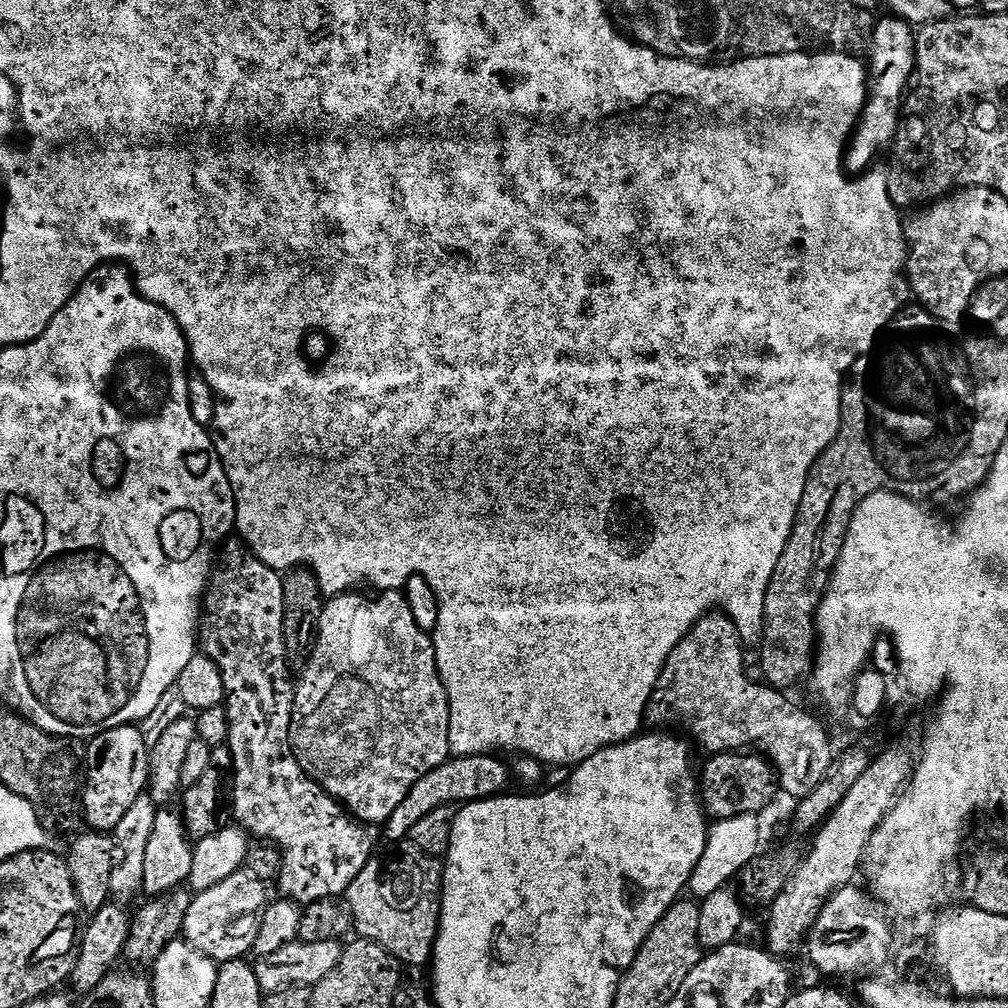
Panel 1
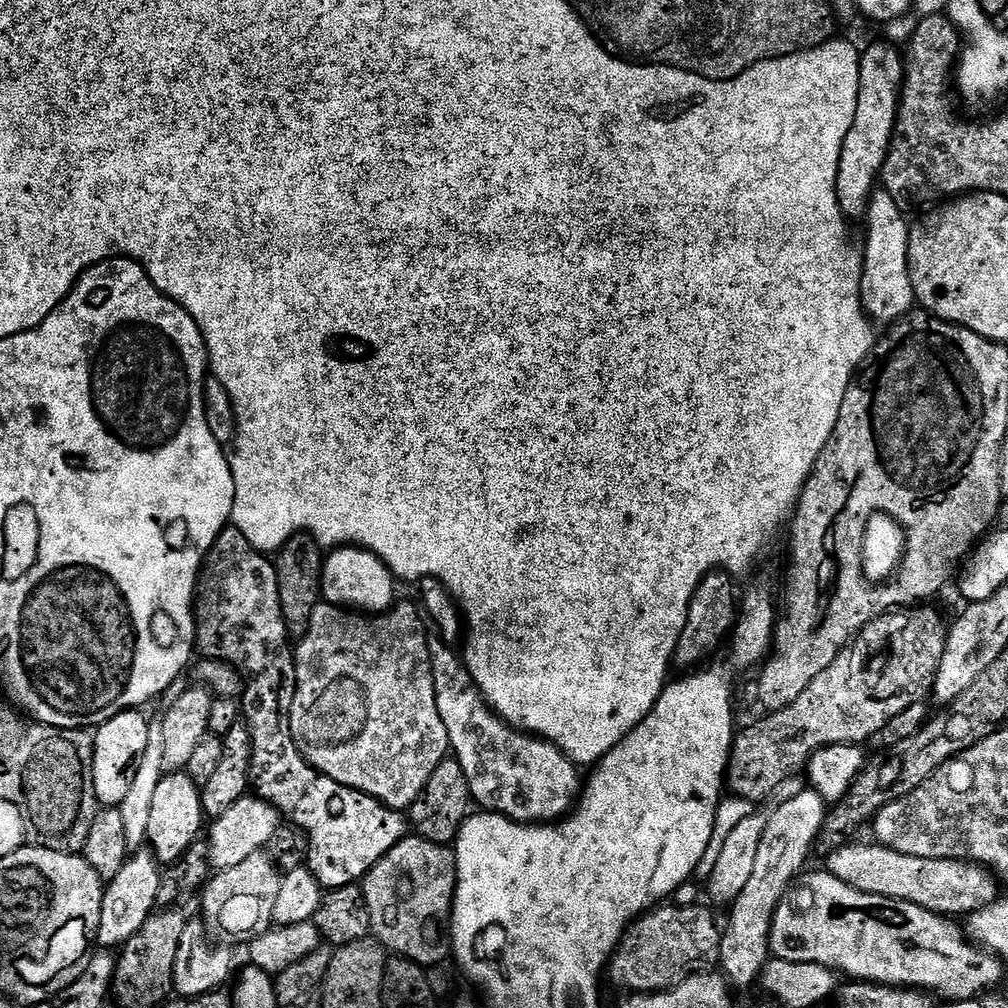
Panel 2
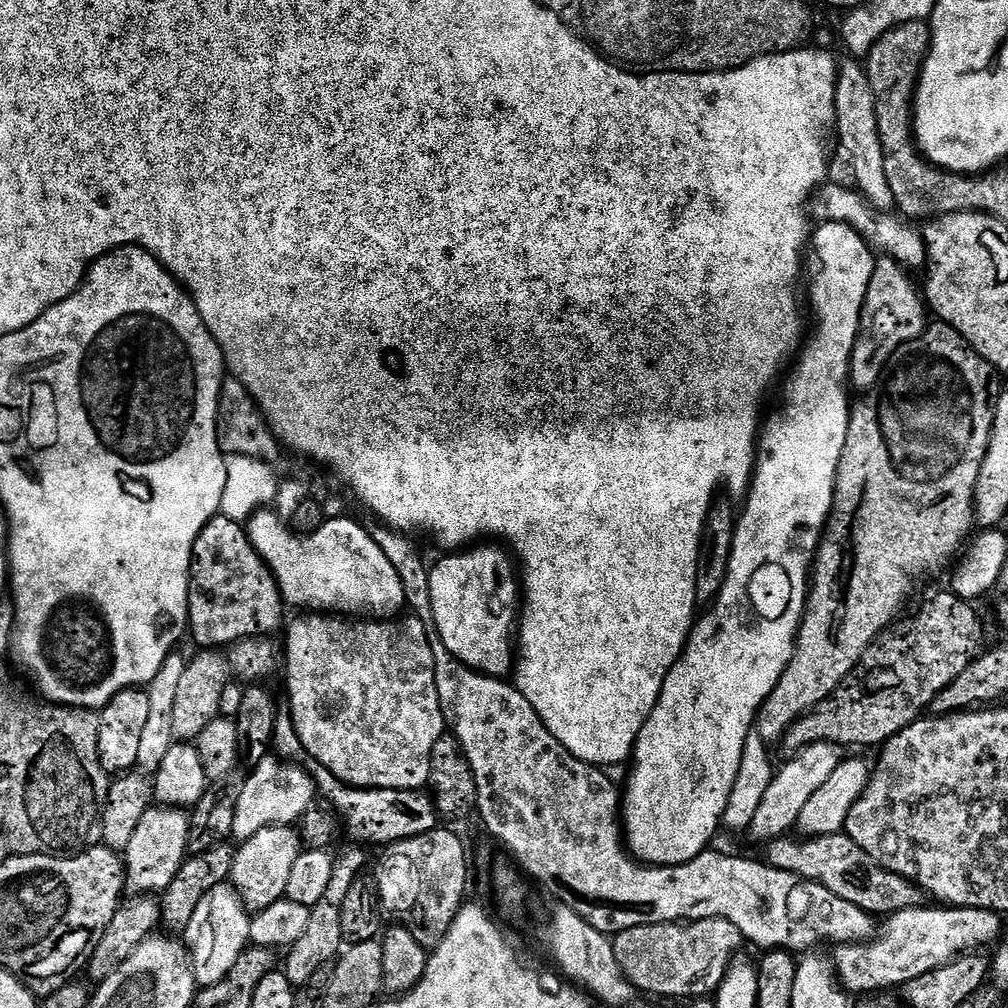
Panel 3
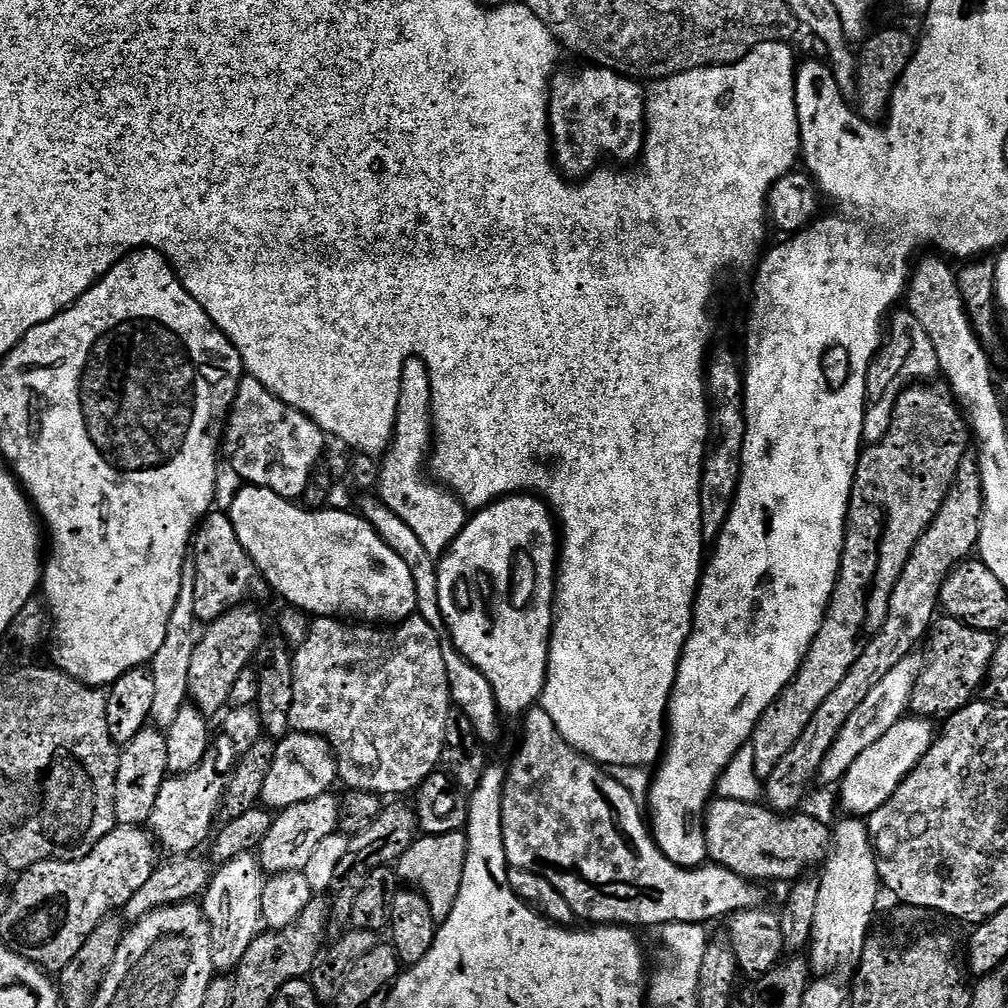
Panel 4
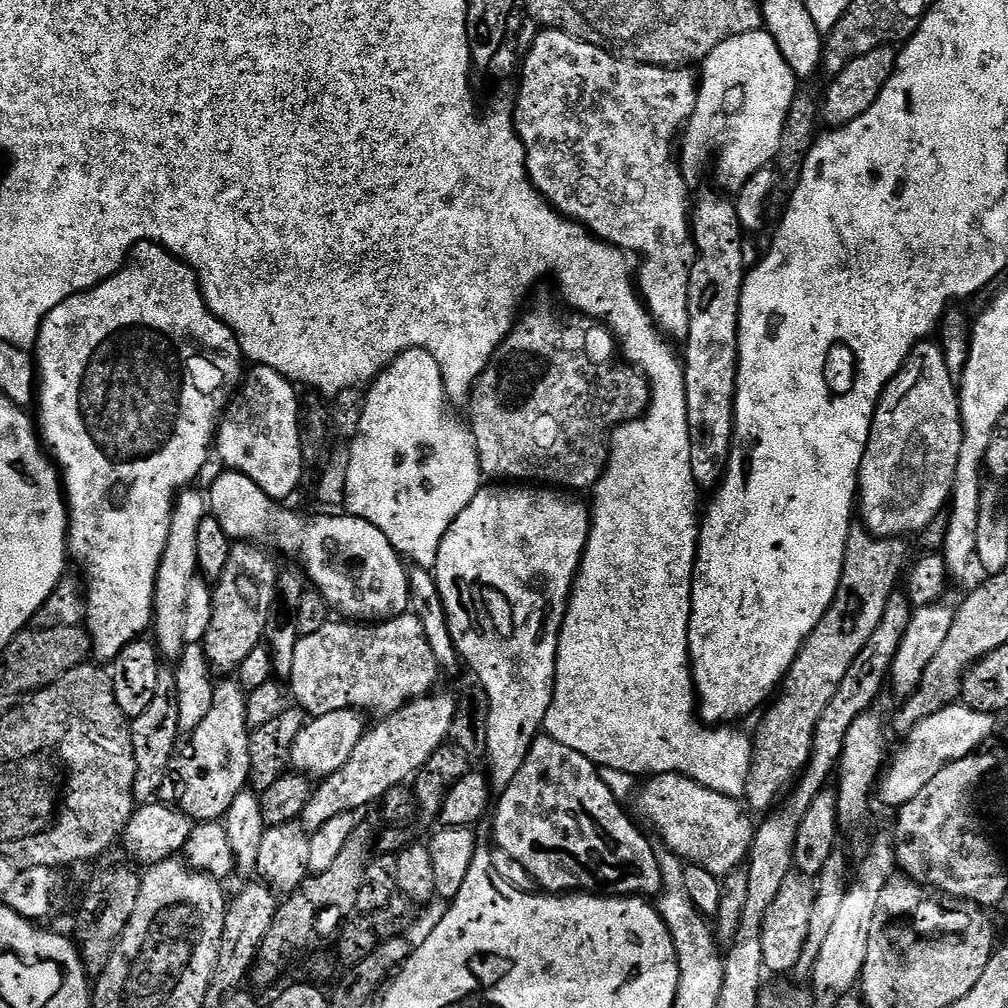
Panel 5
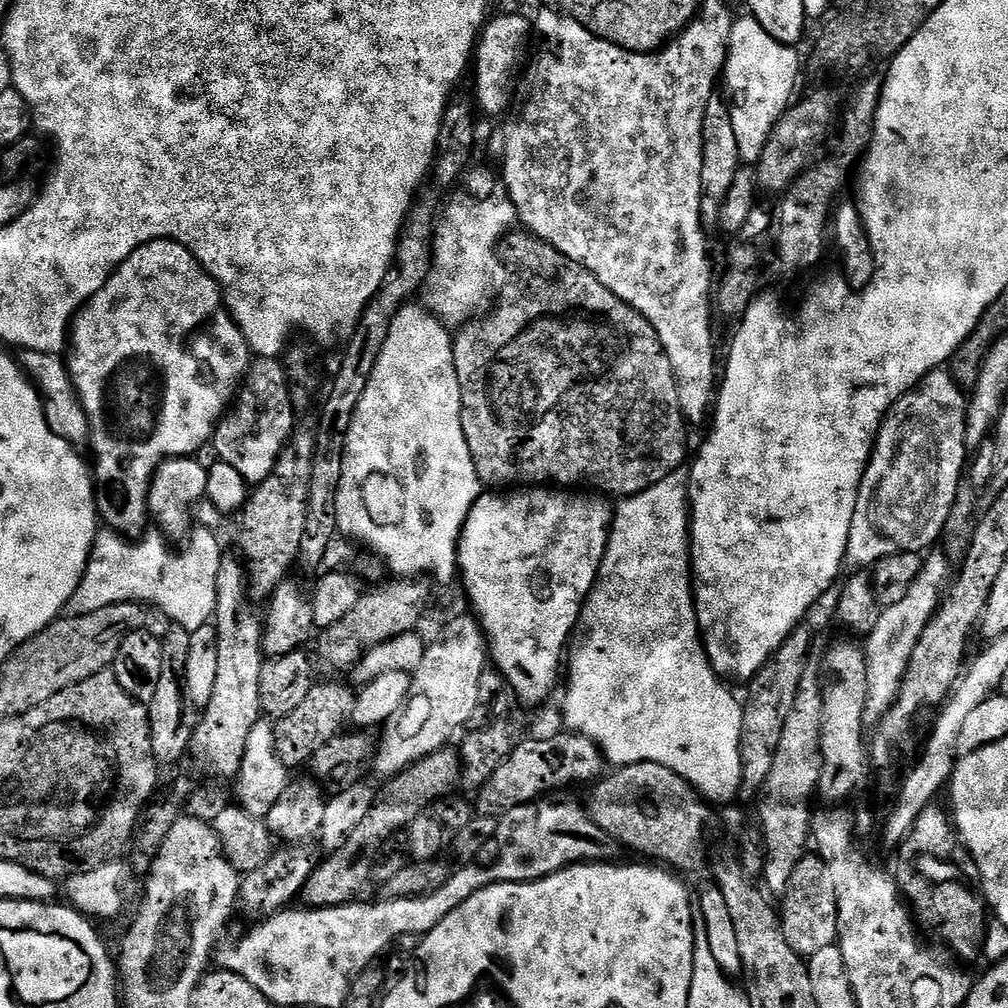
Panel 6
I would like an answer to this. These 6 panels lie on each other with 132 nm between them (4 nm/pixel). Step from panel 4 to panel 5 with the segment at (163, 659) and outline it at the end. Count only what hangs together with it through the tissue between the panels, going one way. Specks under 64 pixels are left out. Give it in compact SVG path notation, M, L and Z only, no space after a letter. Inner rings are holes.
M185 490L176 497L170 518L170 538L166 538L166 550L158 568L154 590L154 643L163 659L168 662L179 660L186 643L186 622L190 586L197 583L198 569L198 526L206 518L206 496L202 491Z

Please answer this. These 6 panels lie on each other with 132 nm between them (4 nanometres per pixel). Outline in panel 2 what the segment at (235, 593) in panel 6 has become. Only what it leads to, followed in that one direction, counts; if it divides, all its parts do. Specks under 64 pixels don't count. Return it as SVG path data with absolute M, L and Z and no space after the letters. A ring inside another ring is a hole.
M136 850L129 855L122 870L118 870L113 880L107 881L104 889L100 925L94 934L95 943L97 940L101 949L119 949L127 940L134 938L138 930L142 930L148 917L157 911L156 899L161 879L162 865L151 850Z

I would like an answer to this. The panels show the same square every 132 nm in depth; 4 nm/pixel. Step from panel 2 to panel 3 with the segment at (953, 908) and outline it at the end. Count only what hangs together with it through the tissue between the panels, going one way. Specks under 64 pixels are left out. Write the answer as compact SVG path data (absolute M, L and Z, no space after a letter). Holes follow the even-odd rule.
M846 834L834 836L813 836L800 840L781 838L767 845L766 863L772 868L794 874L799 879L826 886L838 898L854 902L863 912L876 918L887 918L925 903L926 893L906 878L875 864Z

